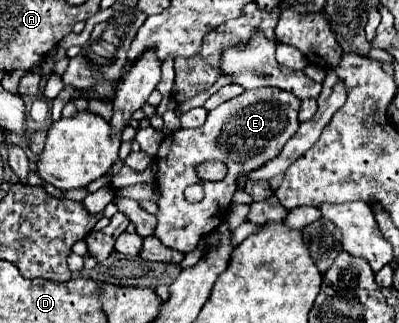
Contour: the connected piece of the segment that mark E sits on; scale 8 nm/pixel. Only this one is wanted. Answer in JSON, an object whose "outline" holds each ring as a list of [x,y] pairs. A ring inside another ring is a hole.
{"outline":[[[261,87],[245,91],[239,97],[225,101],[217,109],[209,111],[203,127],[179,129],[167,135],[161,141],[155,157],[155,189],[159,193],[159,199],[155,213],[157,227],[153,235],[159,237],[165,243],[165,247],[175,249],[179,253],[195,251],[199,241],[223,223],[239,181],[249,177],[253,169],[259,169],[261,165],[277,157],[285,143],[297,133],[299,103],[301,101],[293,93],[287,93],[277,87]],[[211,159],[219,159],[227,165],[227,177],[223,181],[211,183],[201,181],[197,177],[195,165]],[[195,183],[199,183],[205,189],[205,197],[199,203],[187,203],[183,191],[185,187]]]}

